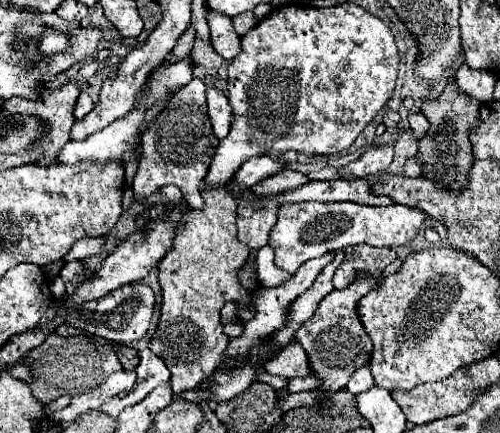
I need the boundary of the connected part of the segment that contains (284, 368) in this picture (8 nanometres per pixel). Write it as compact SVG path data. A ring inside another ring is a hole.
M292 340L284 350L282 354L276 354L272 360L266 362L264 370L268 374L274 374L274 376L282 376L282 378L304 378L304 376L310 376L310 366L308 366L308 358L306 358L306 352L304 348Z

